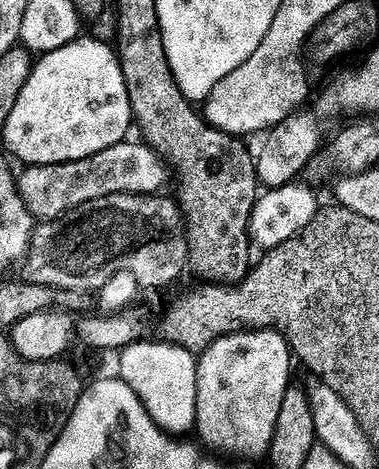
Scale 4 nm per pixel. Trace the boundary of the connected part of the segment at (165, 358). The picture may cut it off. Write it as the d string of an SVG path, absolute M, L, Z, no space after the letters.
M135 342L123 348L120 379L140 398L146 413L167 434L179 434L195 427L196 378L198 362L195 353L176 347L175 344Z

